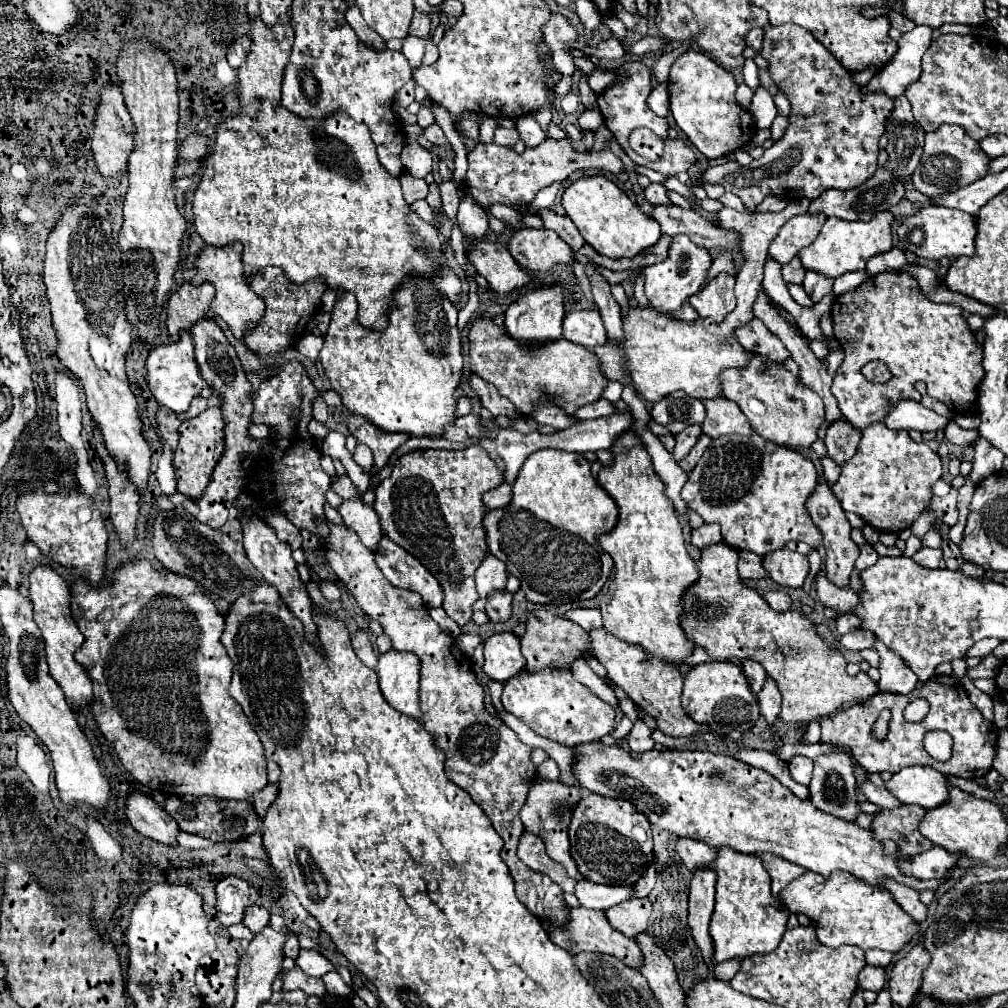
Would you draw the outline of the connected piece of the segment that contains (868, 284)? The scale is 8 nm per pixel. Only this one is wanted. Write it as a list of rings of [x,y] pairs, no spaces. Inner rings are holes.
[[[896,270],[896,272],[882,272],[872,278],[868,278],[862,286],[858,286],[852,292],[846,292],[834,300],[834,306],[830,310],[832,322],[834,322],[834,336],[844,348],[844,362],[838,368],[832,384],[832,394],[838,400],[838,408],[842,410],[844,418],[858,430],[864,430],[872,422],[878,422],[886,416],[890,400],[920,400],[920,394],[912,388],[914,382],[922,380],[928,386],[928,396],[944,402],[954,414],[964,414],[964,416],[976,416],[978,414],[978,386],[984,378],[984,368],[982,368],[982,346],[978,344],[974,332],[968,328],[962,308],[956,304],[934,304],[930,302],[916,278],[906,272],[906,270]],[[872,360],[882,360],[892,378],[884,384],[868,382],[862,374],[860,368]]]

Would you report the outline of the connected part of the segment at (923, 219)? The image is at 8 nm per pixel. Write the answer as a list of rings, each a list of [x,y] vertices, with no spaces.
[[[946,206],[922,208],[898,226],[898,238],[904,244],[904,248],[914,252],[916,256],[928,258],[928,260],[972,256],[976,234],[978,234],[978,228],[976,228],[976,218],[972,218],[972,214],[954,210],[954,208],[946,208]]]

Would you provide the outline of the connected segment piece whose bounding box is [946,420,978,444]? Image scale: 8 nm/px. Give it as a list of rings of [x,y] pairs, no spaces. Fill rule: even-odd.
[[[948,420],[946,438],[948,438],[950,442],[954,442],[954,444],[968,444],[968,442],[972,442],[976,436],[978,436],[976,430],[974,430],[974,434],[970,434],[970,430],[962,430],[962,428],[956,424],[956,420]],[[962,432],[966,432],[966,434],[962,434]]]

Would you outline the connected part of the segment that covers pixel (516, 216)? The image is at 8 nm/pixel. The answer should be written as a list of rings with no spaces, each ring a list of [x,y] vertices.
[[[502,204],[490,206],[490,214],[496,216],[498,220],[502,220],[502,222],[508,224],[508,226],[516,226],[516,224],[520,224],[522,218],[524,218],[518,210],[514,210],[514,208],[510,208],[510,206],[502,206]]]

